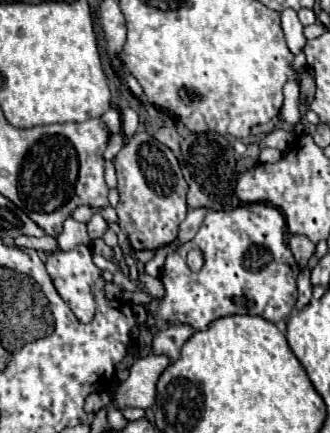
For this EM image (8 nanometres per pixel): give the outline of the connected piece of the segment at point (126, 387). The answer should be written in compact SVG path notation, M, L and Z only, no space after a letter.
M149 354L145 358L139 358L131 370L129 378L123 380L115 392L113 404L117 410L125 406L137 406L147 410L155 402L155 386L161 376L161 372L169 366L169 358L165 354Z

